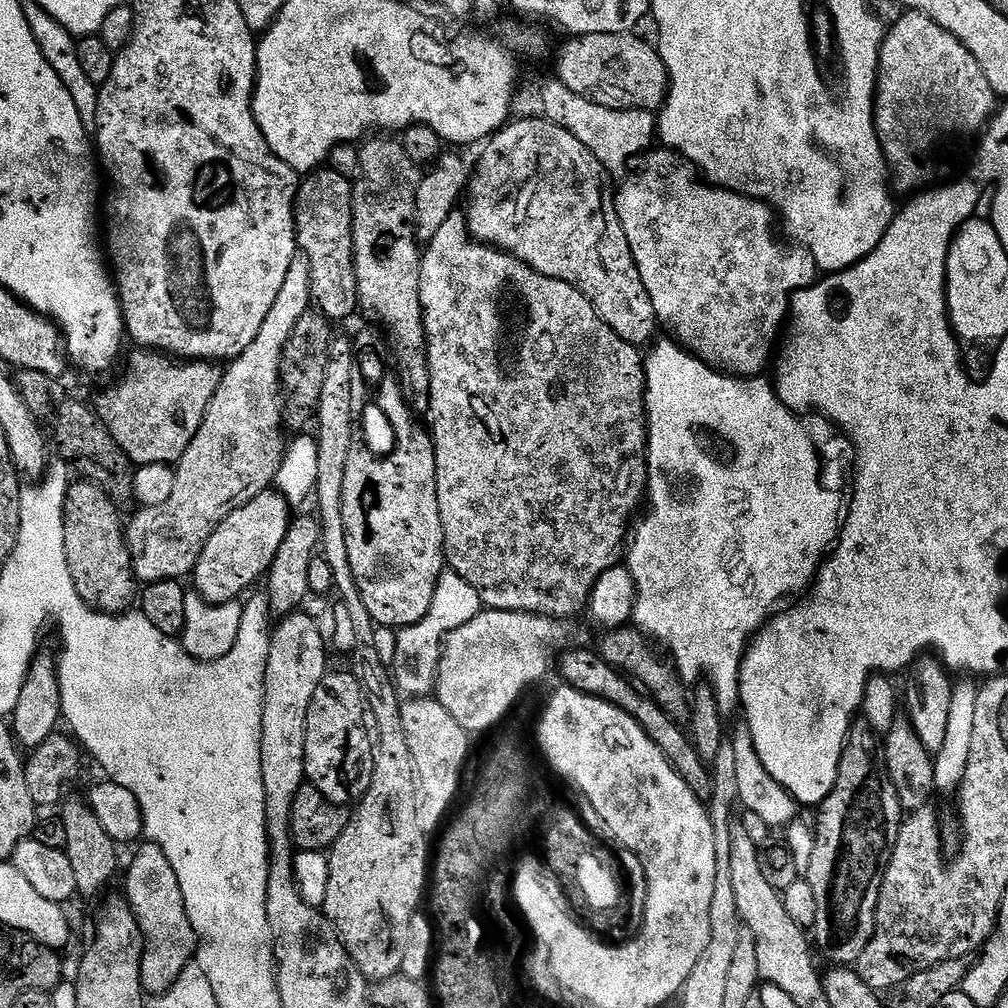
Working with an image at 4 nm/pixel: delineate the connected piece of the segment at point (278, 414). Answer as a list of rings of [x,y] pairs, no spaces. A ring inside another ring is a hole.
[[[302,254],[296,255],[290,262],[290,271],[286,273],[286,282],[282,282],[282,290],[278,290],[278,298],[274,301],[274,306],[270,306],[270,314],[266,314],[266,322],[262,322],[262,330],[258,330],[258,338],[254,338],[254,342],[250,342],[250,346],[246,346],[246,350],[241,356],[237,356],[223,369],[224,377],[218,386],[218,394],[214,394],[214,398],[210,402],[210,406],[206,410],[206,418],[202,418],[202,426],[198,430],[198,434],[194,438],[194,442],[190,442],[190,446],[186,446],[186,454],[182,454],[179,464],[175,465],[174,471],[174,491],[170,494],[167,502],[162,502],[162,506],[154,506],[153,508],[141,507],[140,513],[126,524],[126,535],[128,537],[128,549],[132,555],[132,569],[136,572],[136,579],[141,585],[147,586],[154,582],[162,582],[163,580],[180,580],[184,575],[191,573],[195,569],[198,558],[203,554],[206,542],[210,538],[210,534],[214,534],[214,530],[218,530],[218,526],[222,526],[222,522],[226,522],[226,518],[230,518],[230,514],[234,514],[234,510],[238,510],[242,506],[246,506],[246,502],[250,502],[254,498],[258,498],[258,494],[269,491],[275,485],[276,475],[284,461],[284,449],[286,447],[286,439],[280,433],[282,429],[282,393],[280,391],[280,363],[284,357],[286,344],[290,342],[290,336],[294,334],[294,328],[298,326],[298,318],[302,318],[302,314],[310,311],[312,304],[312,283],[310,282],[310,262]]]

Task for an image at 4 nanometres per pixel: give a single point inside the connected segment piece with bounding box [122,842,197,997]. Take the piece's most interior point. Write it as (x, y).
(152, 890)

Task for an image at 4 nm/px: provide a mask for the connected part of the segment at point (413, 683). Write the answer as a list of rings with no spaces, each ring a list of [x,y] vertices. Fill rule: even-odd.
[[[446,570],[435,587],[434,599],[426,618],[422,618],[422,622],[414,626],[399,629],[396,634],[398,650],[394,650],[394,662],[390,665],[390,671],[397,689],[405,697],[428,698],[433,695],[444,639],[454,630],[458,630],[458,626],[466,626],[466,622],[470,622],[481,611],[478,592],[458,573]]]

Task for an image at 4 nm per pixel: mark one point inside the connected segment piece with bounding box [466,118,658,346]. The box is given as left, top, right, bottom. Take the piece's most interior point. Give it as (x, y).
(537, 193)

